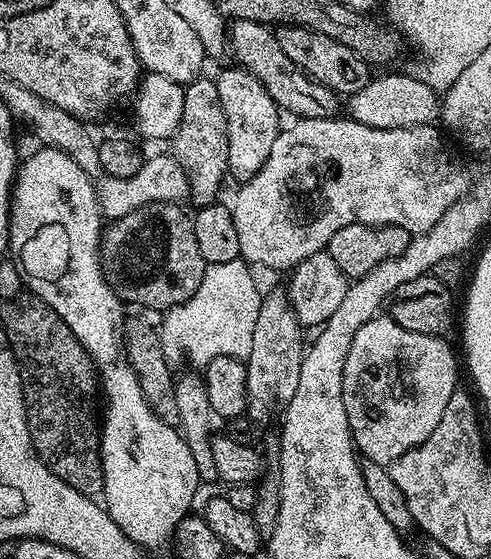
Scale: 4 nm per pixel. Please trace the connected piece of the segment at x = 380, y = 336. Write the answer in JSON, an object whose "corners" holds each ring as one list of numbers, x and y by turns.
{"corners":[[378,315,370,319,370,323,358,327,358,335,354,335,354,343,350,343,346,367,342,371,342,403,346,403,352,444,361,458,388,467,406,451,430,439,430,431,438,427,442,411,446,411,446,403,450,403,450,395,458,387,456,353,444,340,443,336,406,331,406,327,387,315]]}

